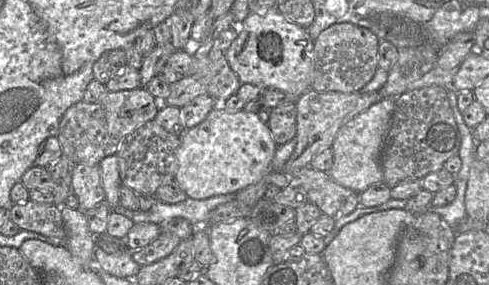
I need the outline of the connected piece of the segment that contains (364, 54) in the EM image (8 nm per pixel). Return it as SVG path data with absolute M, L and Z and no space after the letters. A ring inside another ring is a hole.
M350 22L329 26L314 41L312 90L318 92L359 92L373 78L378 68L378 46L379 38L367 28Z

